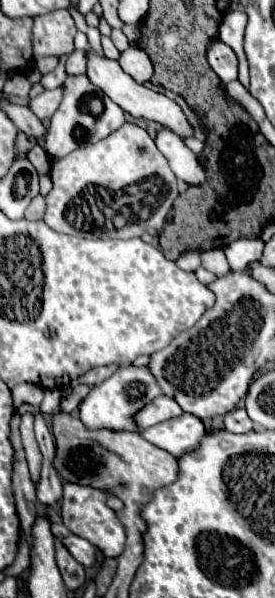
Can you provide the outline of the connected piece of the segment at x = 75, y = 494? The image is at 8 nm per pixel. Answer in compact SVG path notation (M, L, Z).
M63 481L61 515L63 515L63 525L71 533L91 541L105 557L119 557L123 553L123 549L125 549L127 533L125 533L125 527L123 527L121 519L119 519L119 515L107 505L109 497L113 497L113 493L109 493L107 489Z

